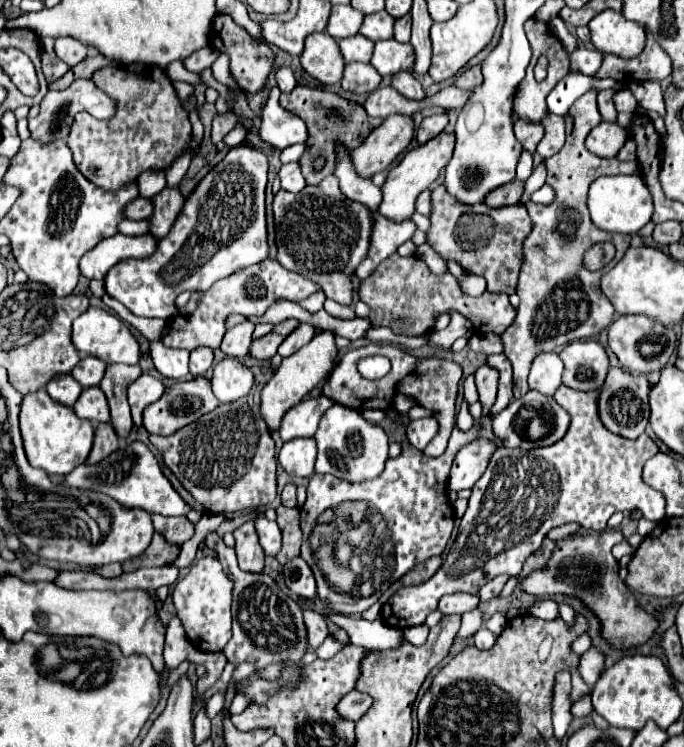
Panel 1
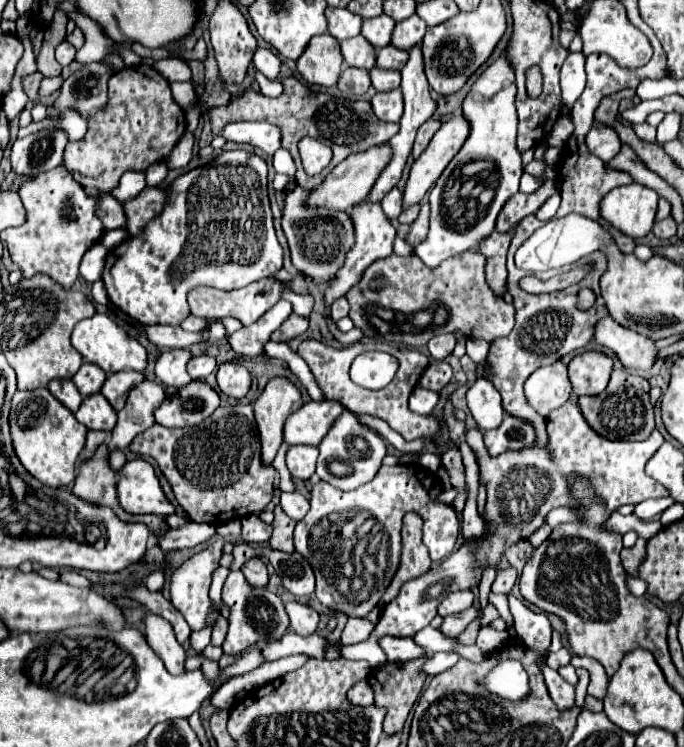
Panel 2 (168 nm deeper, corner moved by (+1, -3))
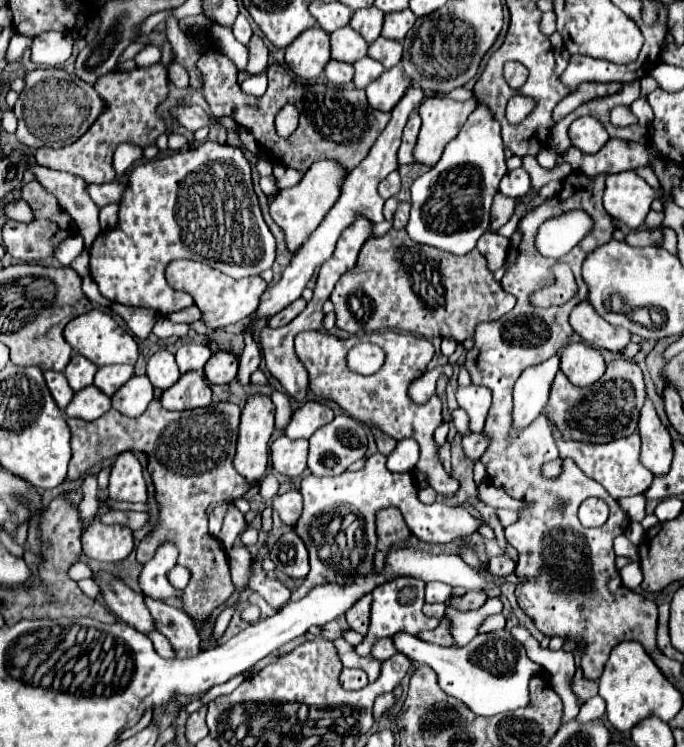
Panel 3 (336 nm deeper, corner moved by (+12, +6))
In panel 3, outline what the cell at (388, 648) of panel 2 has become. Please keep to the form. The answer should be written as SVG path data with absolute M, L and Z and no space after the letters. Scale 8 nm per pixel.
M506 629L486 635L480 633L464 647L458 645L440 647L434 643L420 641L418 637L408 633L398 633L394 637L394 645L398 647L400 653L408 655L416 663L432 667L438 675L438 685L446 695L462 701L476 715L486 715L486 717L528 707L530 705L528 681L532 679L532 675L542 673L542 667L530 661L524 645L516 641Z

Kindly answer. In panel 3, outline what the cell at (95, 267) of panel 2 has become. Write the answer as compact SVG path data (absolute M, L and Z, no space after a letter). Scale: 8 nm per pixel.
M72 233L72 237L64 239L56 249L54 249L54 259L60 261L60 265L68 267L84 249L84 239L80 237L80 233Z

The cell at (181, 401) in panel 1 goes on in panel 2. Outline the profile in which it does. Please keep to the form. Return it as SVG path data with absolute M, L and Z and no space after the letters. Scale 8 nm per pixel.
M203 380L189 382L175 396L165 398L155 410L155 422L165 428L195 426L209 418L219 406L219 394Z

